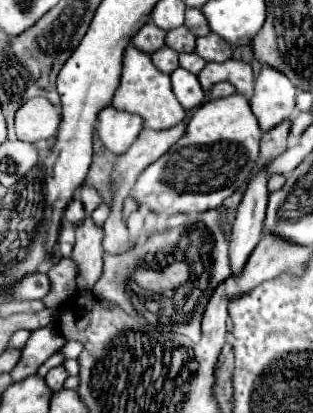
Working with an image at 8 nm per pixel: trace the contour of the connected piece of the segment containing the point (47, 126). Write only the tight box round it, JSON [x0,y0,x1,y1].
[16,98,60,142]

